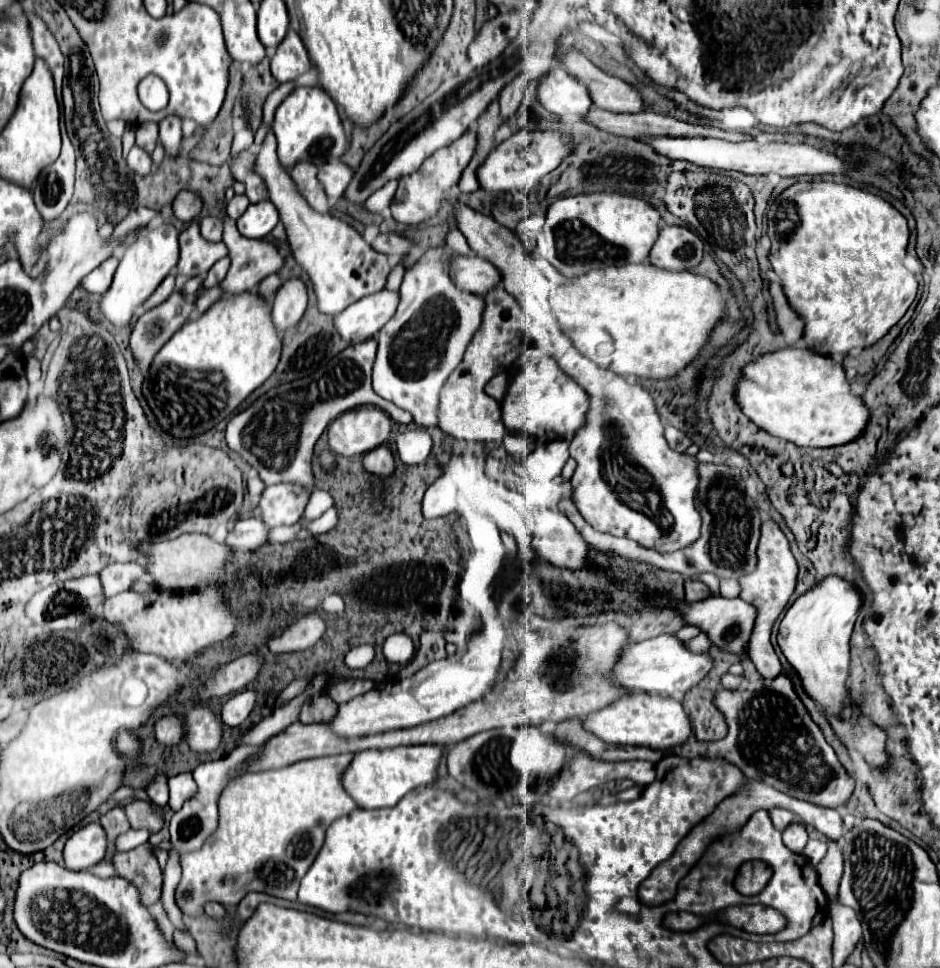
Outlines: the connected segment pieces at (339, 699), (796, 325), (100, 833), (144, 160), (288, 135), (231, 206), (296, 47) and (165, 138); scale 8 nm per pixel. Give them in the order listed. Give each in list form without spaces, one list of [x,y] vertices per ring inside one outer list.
[[[346,680],[346,682],[338,682],[334,684],[330,690],[328,690],[328,696],[336,702],[336,704],[342,704],[342,702],[348,702],[356,696],[362,696],[366,694],[368,690],[374,688],[374,682],[372,680]]]
[[[772,270],[762,272],[762,278],[768,280],[768,290],[772,296],[772,304],[774,304],[774,312],[776,312],[776,322],[778,322],[778,330],[784,336],[788,346],[794,346],[800,338],[802,338],[802,330],[804,330],[804,322],[798,318],[798,314],[788,306],[786,296],[782,292],[780,280],[772,274]]]
[[[92,822],[76,830],[64,846],[64,862],[68,870],[88,870],[104,860],[108,850],[106,832]]]
[[[134,146],[134,148],[130,150],[126,162],[128,162],[128,168],[130,168],[134,174],[140,174],[140,176],[148,176],[148,174],[150,174],[150,164],[152,164],[152,160],[150,160],[150,156],[148,156],[144,150],[140,150],[138,146]]]
[[[302,86],[284,98],[278,106],[272,126],[278,140],[278,158],[282,166],[290,168],[296,162],[312,162],[322,166],[334,162],[344,154],[346,134],[332,98],[318,86]]]
[[[234,196],[230,202],[228,202],[228,206],[226,206],[226,212],[228,212],[228,216],[232,218],[232,220],[236,220],[236,218],[240,218],[242,216],[242,212],[248,208],[248,198],[246,196]]]
[[[288,30],[286,38],[272,56],[272,74],[280,84],[284,84],[284,82],[296,82],[308,70],[310,70],[308,52],[300,36],[294,30]]]
[[[170,116],[170,118],[164,118],[162,124],[160,124],[160,142],[166,150],[166,154],[170,158],[176,158],[178,156],[178,150],[180,150],[180,142],[182,142],[182,128],[180,128],[180,118],[176,116]]]

